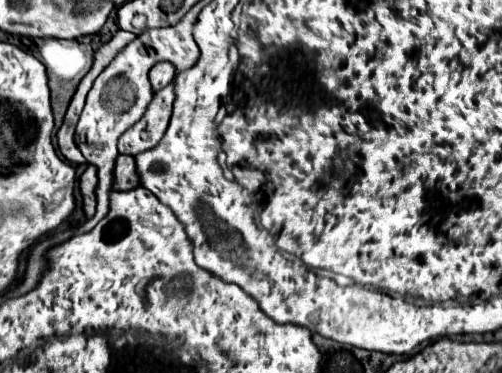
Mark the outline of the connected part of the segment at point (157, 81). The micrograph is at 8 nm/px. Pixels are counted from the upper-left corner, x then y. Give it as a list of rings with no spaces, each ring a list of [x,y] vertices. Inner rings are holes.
[[[156,63],[152,69],[150,69],[150,73],[148,73],[148,77],[150,77],[150,83],[152,83],[152,87],[154,87],[154,93],[156,91],[160,91],[162,87],[166,87],[170,81],[172,81],[172,77],[174,77],[174,65],[170,65],[170,63]]]

